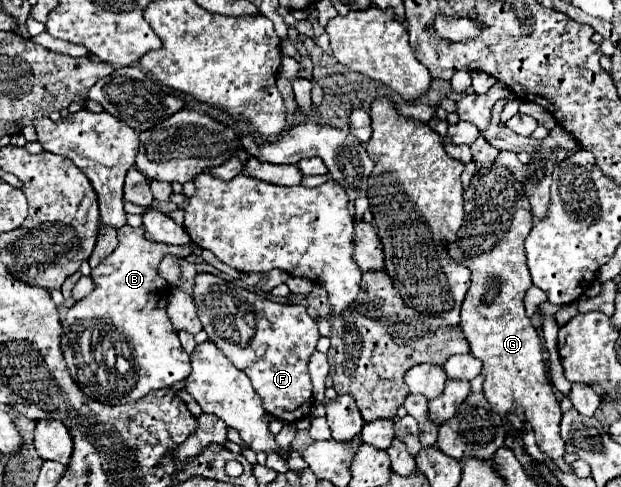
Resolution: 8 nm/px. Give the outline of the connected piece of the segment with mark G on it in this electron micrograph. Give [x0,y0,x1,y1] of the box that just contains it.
[445,164,573,470]

